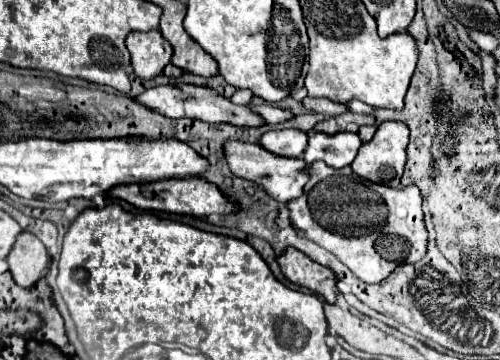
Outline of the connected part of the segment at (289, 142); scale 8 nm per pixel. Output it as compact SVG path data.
M290 128L290 130L280 130L280 132L266 132L258 144L276 156L302 158L308 144L308 136L300 130Z

